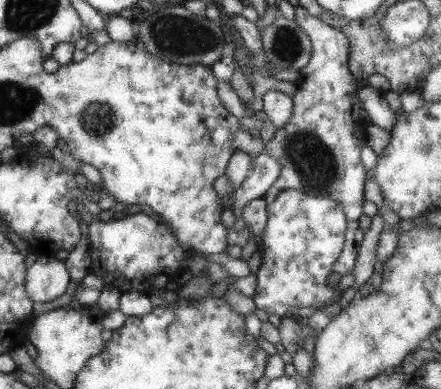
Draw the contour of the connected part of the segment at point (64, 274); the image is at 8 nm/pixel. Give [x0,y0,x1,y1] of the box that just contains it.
[26,255,70,303]

